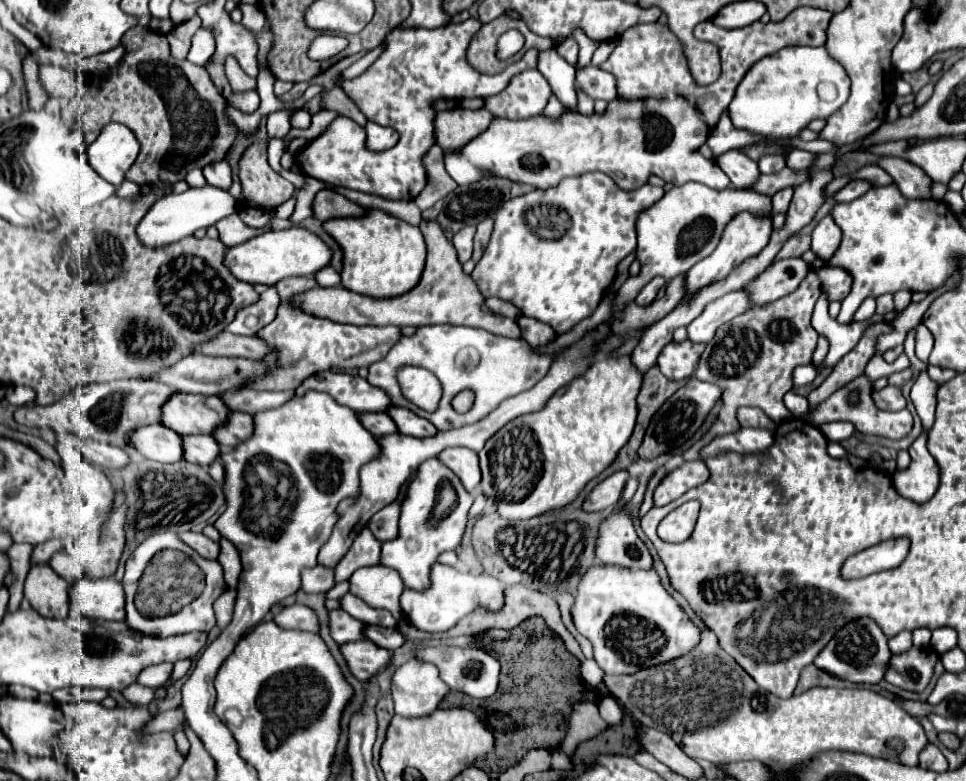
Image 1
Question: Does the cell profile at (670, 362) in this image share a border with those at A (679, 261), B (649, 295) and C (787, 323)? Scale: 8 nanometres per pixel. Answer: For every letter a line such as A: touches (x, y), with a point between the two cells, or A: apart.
A: apart
B: apart
C: touches (699, 360)

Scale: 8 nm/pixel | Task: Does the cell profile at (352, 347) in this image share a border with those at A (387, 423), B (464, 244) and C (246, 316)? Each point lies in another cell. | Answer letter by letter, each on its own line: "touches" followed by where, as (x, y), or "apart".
A: apart
B: apart
C: touches (276, 310)

